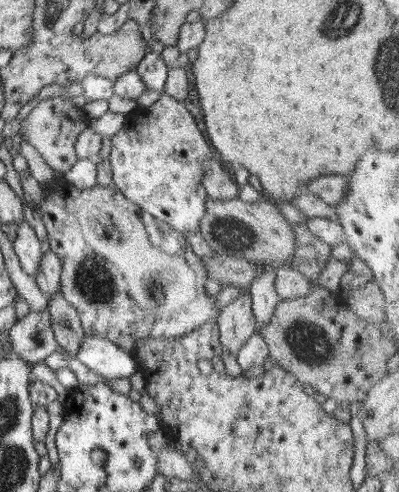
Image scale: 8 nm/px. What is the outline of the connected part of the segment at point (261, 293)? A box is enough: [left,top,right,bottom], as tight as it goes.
[247,264,280,331]

